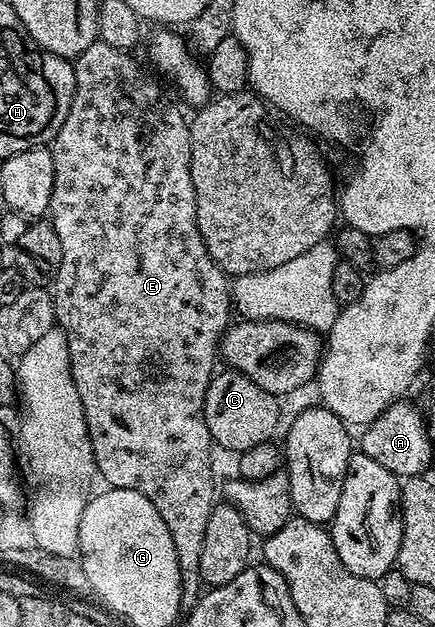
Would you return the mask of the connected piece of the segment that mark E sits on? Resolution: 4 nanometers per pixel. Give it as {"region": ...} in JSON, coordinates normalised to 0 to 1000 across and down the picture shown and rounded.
{"region":[[[232,62],[166,97],[172,118],[172,150],[163,175],[131,215],[117,225],[126,258],[126,297],[117,303],[117,322],[108,349],[145,392],[145,418],[136,418],[131,440],[117,455],[129,515],[154,539],[154,558],[163,577],[163,603],[182,628],[182,641],[195,656],[200,686],[214,713],[214,738],[228,759],[253,778],[310,781],[366,813],[366,826],[384,833],[393,845],[393,864],[402,864],[402,890],[411,890],[416,911],[416,967],[432,973],[453,965],[467,949],[467,927],[457,909],[457,890],[467,890],[467,858],[476,852],[476,826],[494,802],[490,793],[490,695],[471,665],[471,636],[480,611],[490,608],[503,581],[503,557],[510,536],[531,518],[531,447],[529,442],[476,405],[476,392],[457,373],[453,359],[453,317],[448,297],[439,290],[439,220],[437,193],[389,166],[379,147],[303,96],[283,77],[246,73]]]}

